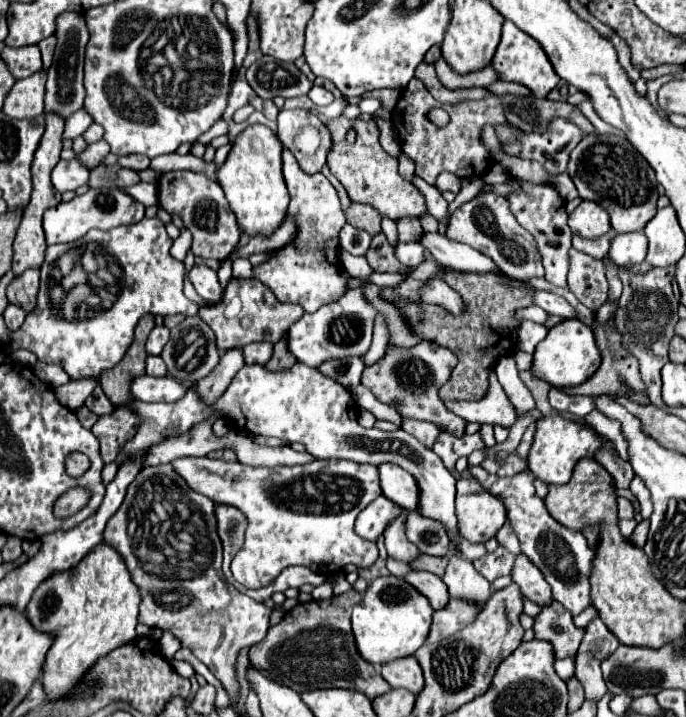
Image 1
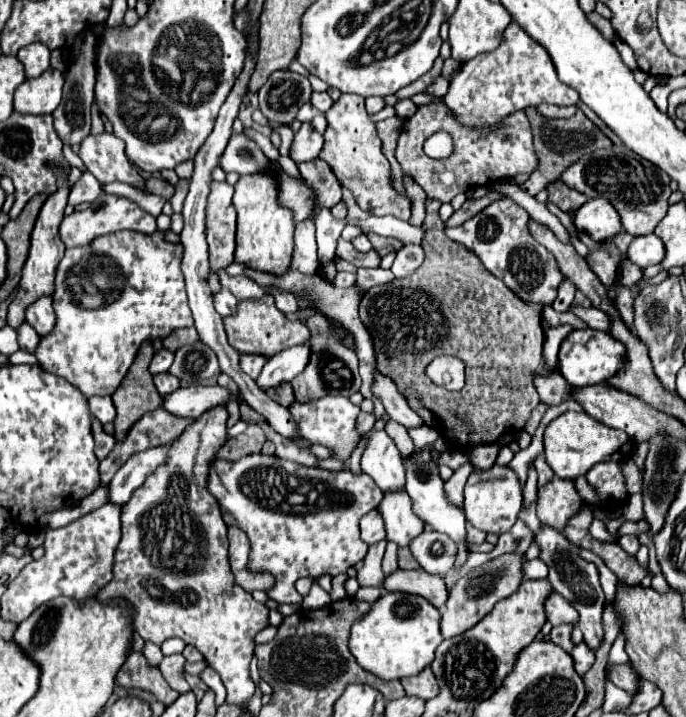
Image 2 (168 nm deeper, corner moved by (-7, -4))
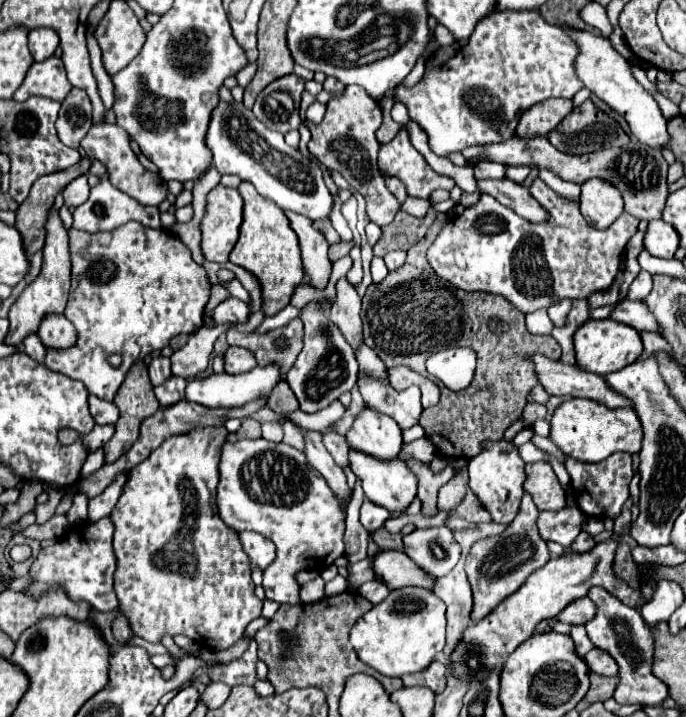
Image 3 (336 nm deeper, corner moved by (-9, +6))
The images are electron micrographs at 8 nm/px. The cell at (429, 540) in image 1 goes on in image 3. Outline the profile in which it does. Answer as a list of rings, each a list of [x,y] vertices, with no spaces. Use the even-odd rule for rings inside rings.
[[[448,527],[416,529],[404,535],[404,545],[406,555],[436,579],[452,571],[460,559],[460,545]]]

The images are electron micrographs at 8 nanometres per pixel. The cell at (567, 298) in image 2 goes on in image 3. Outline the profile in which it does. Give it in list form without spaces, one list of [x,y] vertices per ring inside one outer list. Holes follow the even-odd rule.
[[[562,299],[562,301],[556,301],[554,305],[548,307],[548,315],[550,315],[550,319],[554,321],[556,327],[564,325],[566,315],[568,315],[568,311],[570,311],[570,305],[572,305],[572,303],[570,303],[568,299]]]

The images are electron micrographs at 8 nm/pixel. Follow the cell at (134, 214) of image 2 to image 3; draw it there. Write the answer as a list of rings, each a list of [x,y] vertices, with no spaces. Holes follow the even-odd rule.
[[[90,158],[90,160],[92,165],[89,169],[89,173],[101,177],[101,181],[96,187],[92,187],[88,201],[74,209],[74,213],[72,213],[72,217],[74,217],[72,227],[74,227],[74,229],[88,231],[88,233],[96,233],[96,231],[114,231],[114,229],[122,227],[122,225],[128,223],[128,221],[138,221],[138,223],[142,223],[142,225],[146,225],[146,227],[154,227],[154,229],[160,229],[160,227],[162,227],[160,215],[158,215],[158,207],[140,205],[136,199],[128,197],[126,193],[118,195],[118,193],[116,193],[118,189],[106,179],[108,178],[106,166],[96,158]]]

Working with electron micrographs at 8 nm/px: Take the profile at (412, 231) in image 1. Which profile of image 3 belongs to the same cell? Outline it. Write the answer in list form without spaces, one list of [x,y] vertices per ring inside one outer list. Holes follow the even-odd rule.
[[[406,197],[404,205],[402,205],[402,211],[406,211],[408,215],[414,215],[414,217],[424,217],[426,211],[430,207],[430,201],[428,199],[422,199],[422,197]]]

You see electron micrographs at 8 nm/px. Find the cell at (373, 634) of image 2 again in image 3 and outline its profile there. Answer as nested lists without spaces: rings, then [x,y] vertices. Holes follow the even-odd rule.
[[[422,587],[394,589],[390,595],[374,605],[362,619],[358,619],[350,631],[350,643],[356,649],[360,661],[372,669],[388,675],[402,677],[426,669],[438,651],[444,649],[446,629],[446,605],[432,591]]]

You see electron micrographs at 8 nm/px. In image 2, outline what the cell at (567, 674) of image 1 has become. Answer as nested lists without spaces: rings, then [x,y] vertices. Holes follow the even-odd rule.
[[[578,643],[572,649],[572,659],[574,659],[574,667],[576,667],[578,675],[584,675],[594,663],[594,651],[590,647],[586,647],[586,643]]]

